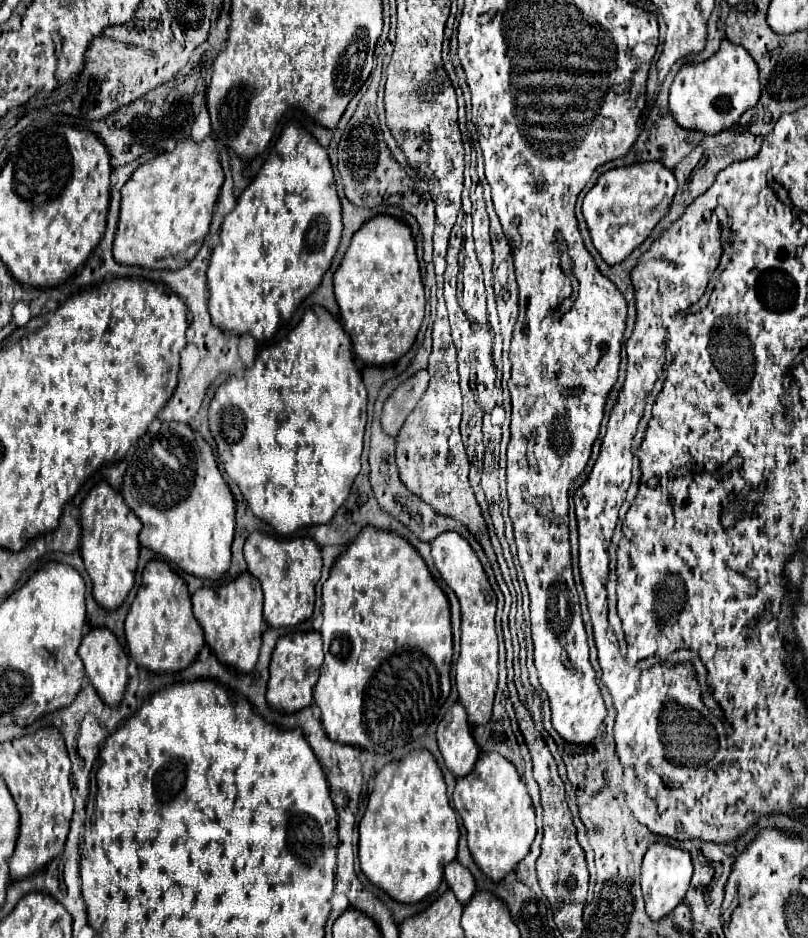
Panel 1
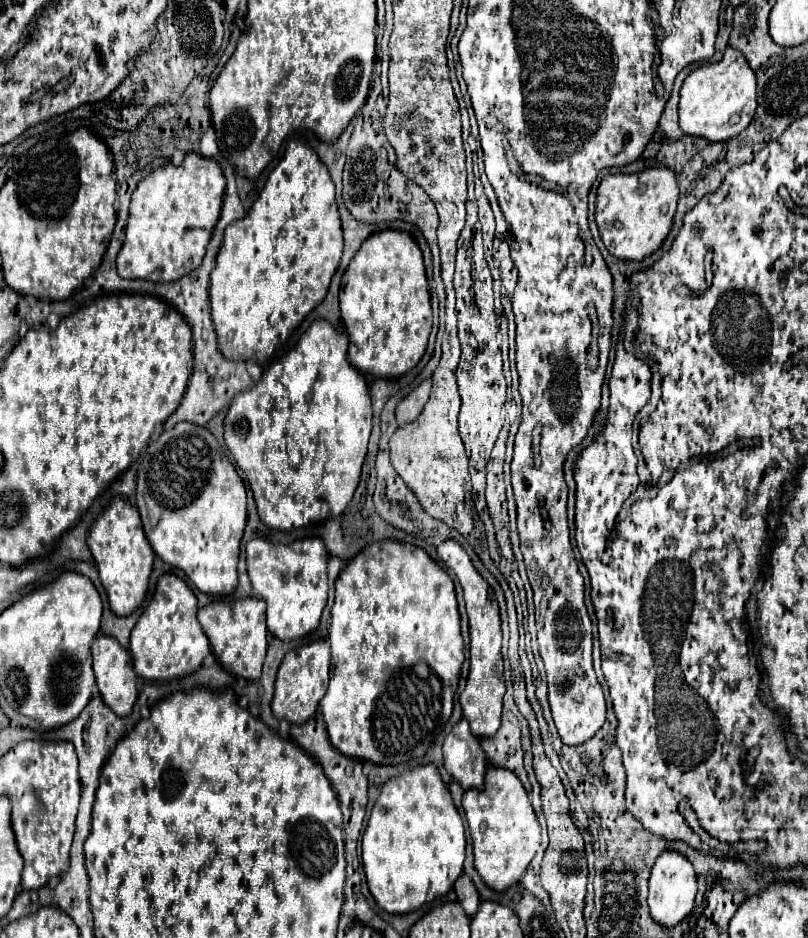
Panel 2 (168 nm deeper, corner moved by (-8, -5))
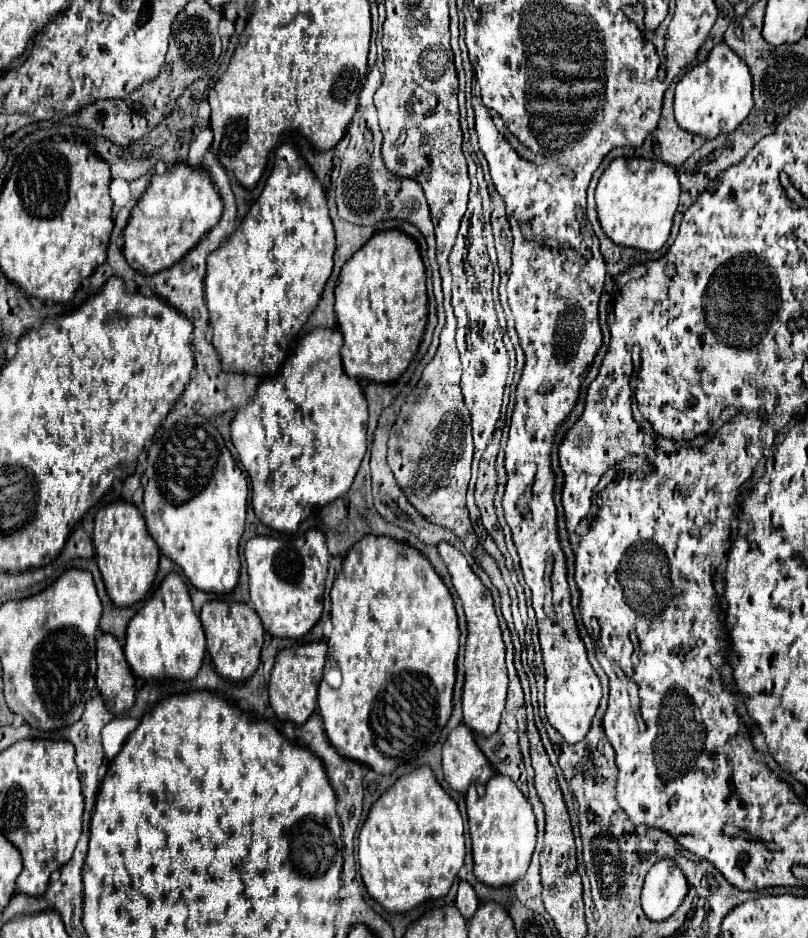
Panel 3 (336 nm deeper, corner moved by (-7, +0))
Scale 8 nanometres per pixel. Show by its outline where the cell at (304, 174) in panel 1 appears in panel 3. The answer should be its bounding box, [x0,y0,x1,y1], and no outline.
[204,144,334,378]

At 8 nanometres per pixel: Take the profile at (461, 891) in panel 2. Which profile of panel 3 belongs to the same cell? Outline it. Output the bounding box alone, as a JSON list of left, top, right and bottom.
[456,882,478,920]

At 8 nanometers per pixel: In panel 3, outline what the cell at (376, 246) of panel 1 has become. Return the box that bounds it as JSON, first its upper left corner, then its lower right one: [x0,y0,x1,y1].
[336,230,428,384]

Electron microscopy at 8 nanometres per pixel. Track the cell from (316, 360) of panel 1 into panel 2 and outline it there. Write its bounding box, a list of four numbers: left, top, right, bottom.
[223,319,373,531]

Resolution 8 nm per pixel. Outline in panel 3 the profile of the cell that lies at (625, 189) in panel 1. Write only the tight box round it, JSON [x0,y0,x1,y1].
[596,158,678,252]

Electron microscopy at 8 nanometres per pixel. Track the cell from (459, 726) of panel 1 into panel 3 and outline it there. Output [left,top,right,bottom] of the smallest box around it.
[442,726,494,792]

